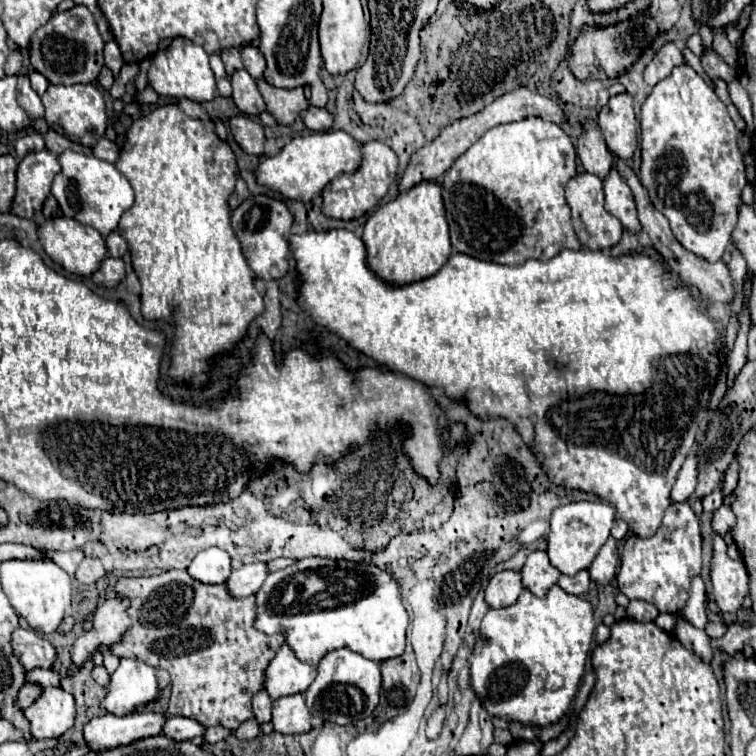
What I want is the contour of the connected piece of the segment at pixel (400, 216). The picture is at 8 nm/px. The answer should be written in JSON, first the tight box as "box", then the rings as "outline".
{"box":[362,180,452,284],"outline":[[[422,180],[408,192],[380,206],[368,218],[362,240],[368,250],[370,268],[386,282],[408,284],[434,276],[452,254],[442,186],[432,180]]]}

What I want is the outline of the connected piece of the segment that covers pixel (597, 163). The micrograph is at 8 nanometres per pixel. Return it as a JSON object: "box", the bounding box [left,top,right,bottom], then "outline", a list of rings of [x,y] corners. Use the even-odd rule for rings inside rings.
{"box":[576,120,614,180],"outline":[[[586,120],[582,124],[582,132],[578,136],[576,152],[578,152],[578,158],[584,164],[586,172],[596,174],[602,180],[606,178],[606,174],[610,172],[614,156],[606,146],[606,140],[600,132],[600,126],[594,120]]]}

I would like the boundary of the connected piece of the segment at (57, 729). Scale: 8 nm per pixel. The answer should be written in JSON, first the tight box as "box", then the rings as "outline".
{"box":[24,688,74,740],"outline":[[[46,688],[24,714],[30,720],[32,736],[36,740],[60,738],[74,724],[74,698],[62,688]]]}

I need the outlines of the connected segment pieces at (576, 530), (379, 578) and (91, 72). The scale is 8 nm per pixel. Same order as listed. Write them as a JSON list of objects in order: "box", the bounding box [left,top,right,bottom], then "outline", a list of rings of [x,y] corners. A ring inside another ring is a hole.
[{"box":[548,502,614,576],"outline":[[[570,502],[552,512],[550,534],[548,534],[548,556],[550,562],[568,576],[588,568],[596,558],[598,550],[610,536],[614,524],[614,506],[606,502]]]},{"box":[254,558,408,664],"outline":[[[304,558],[292,566],[272,572],[266,576],[256,596],[256,624],[254,628],[264,634],[282,634],[294,656],[308,664],[318,664],[320,658],[338,648],[348,648],[364,658],[382,662],[396,658],[404,652],[408,612],[402,606],[398,584],[392,576],[370,562],[348,562],[348,560],[326,560],[326,558]]]},{"box":[30,6,104,84],"outline":[[[74,6],[66,12],[60,12],[60,14],[54,14],[42,28],[38,28],[30,40],[30,64],[34,70],[38,70],[42,76],[48,78],[50,84],[88,84],[88,82],[94,82],[100,74],[100,68],[104,66],[104,56],[102,56],[102,50],[104,50],[104,42],[100,38],[100,32],[98,32],[98,26],[94,22],[94,16],[90,14],[88,8],[84,6]]]}]

